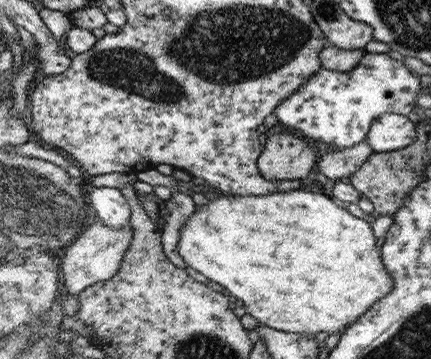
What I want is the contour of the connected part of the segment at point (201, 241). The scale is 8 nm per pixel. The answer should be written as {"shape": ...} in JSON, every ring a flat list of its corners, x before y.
{"shape":[[295,189,289,192,259,196,223,194,223,196,209,200,208,204,200,206,198,210,196,206,194,214,182,226,180,235,180,242,177,246,178,253,188,265,188,270,201,276,204,280,216,281,218,285,222,285,225,292,229,293,233,300,242,301,248,315,255,317,260,324,288,334,312,334,312,336,315,336,317,333,328,333,342,335,344,329,352,326,352,323,358,321,360,316,364,316,372,308,372,305,380,302,382,298,386,298,393,290,393,283,395,283,393,277,385,268,384,259,380,259,378,247,376,247,376,237,372,233,370,222,354,217,348,212,346,206,337,202,336,199,331,199,325,193]]}

